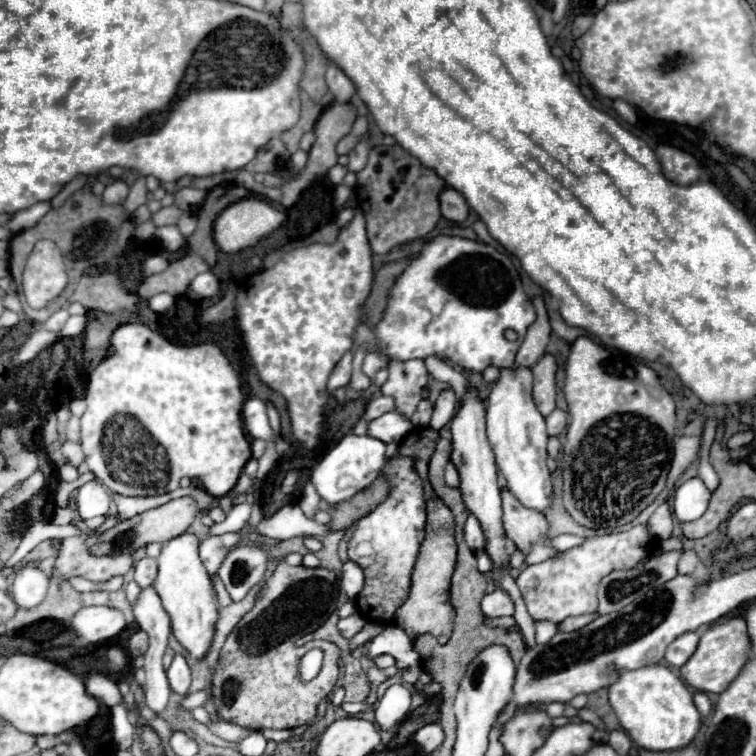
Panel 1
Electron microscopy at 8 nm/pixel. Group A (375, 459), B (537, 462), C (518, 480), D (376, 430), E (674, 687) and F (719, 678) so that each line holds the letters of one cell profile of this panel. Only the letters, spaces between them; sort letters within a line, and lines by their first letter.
A
B C
D
E
F

